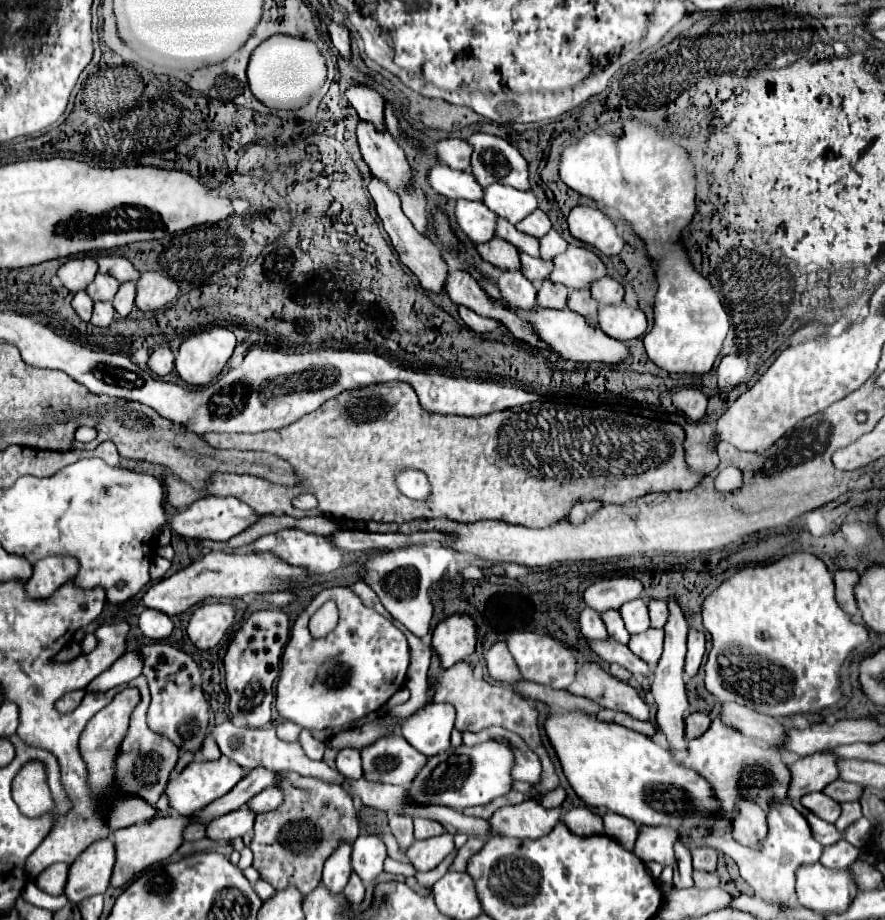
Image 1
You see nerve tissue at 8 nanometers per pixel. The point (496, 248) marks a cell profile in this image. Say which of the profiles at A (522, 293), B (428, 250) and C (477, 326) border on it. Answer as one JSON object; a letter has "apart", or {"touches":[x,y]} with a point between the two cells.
{"A":{"touches":[507,269]},"B":"apart","C":"apart"}

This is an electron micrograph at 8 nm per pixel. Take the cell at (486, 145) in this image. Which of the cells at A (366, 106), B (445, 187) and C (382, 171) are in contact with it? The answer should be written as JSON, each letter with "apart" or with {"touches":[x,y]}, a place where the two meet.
{"A":"apart","B":{"touches":[476,180]},"C":"apart"}

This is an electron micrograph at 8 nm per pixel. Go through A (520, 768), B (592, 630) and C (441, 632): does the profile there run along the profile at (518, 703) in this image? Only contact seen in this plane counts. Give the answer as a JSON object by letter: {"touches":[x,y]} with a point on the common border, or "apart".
{"A":{"touches":[520,737]},"B":"apart","C":{"touches":[440,662]}}

